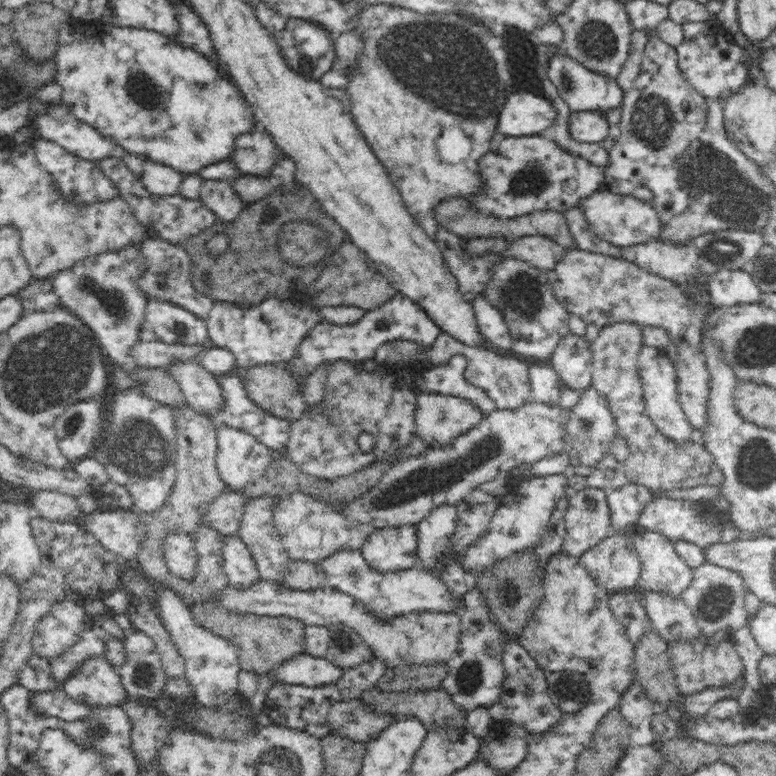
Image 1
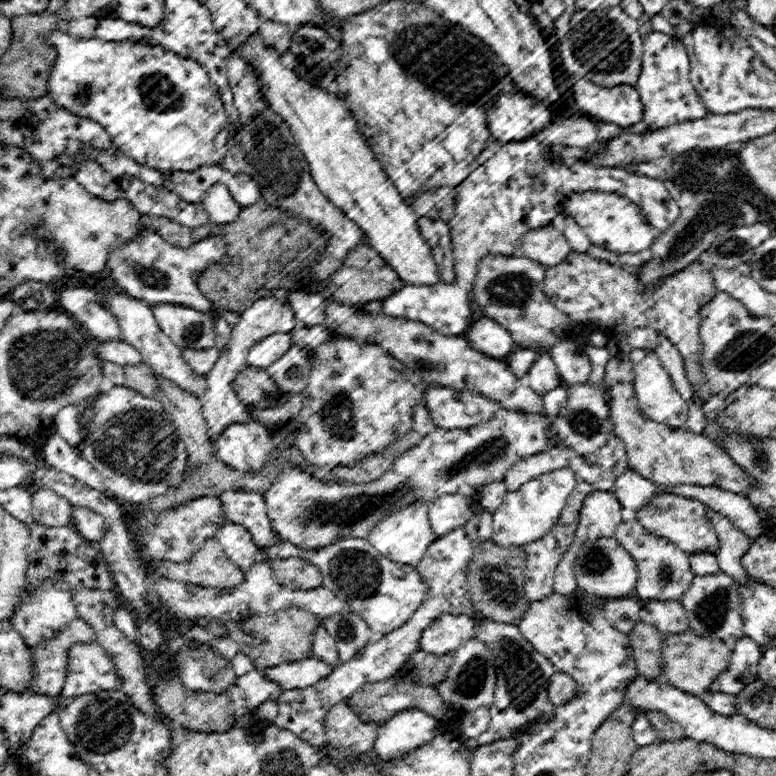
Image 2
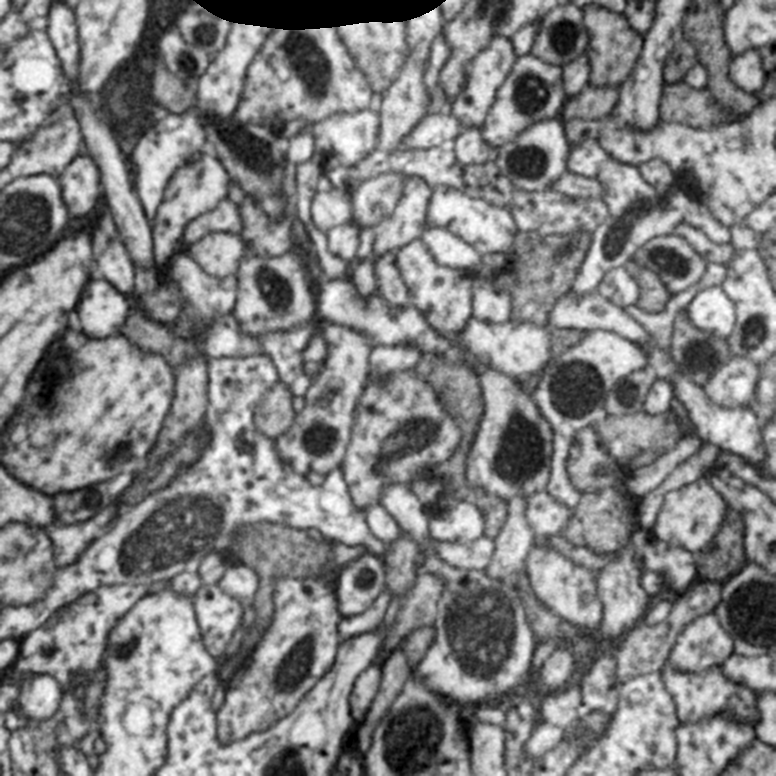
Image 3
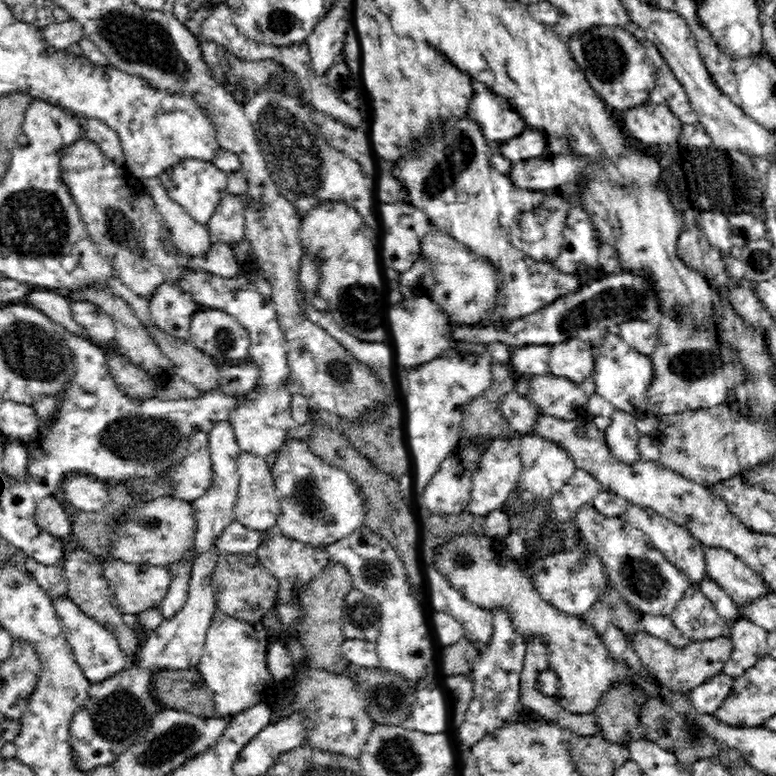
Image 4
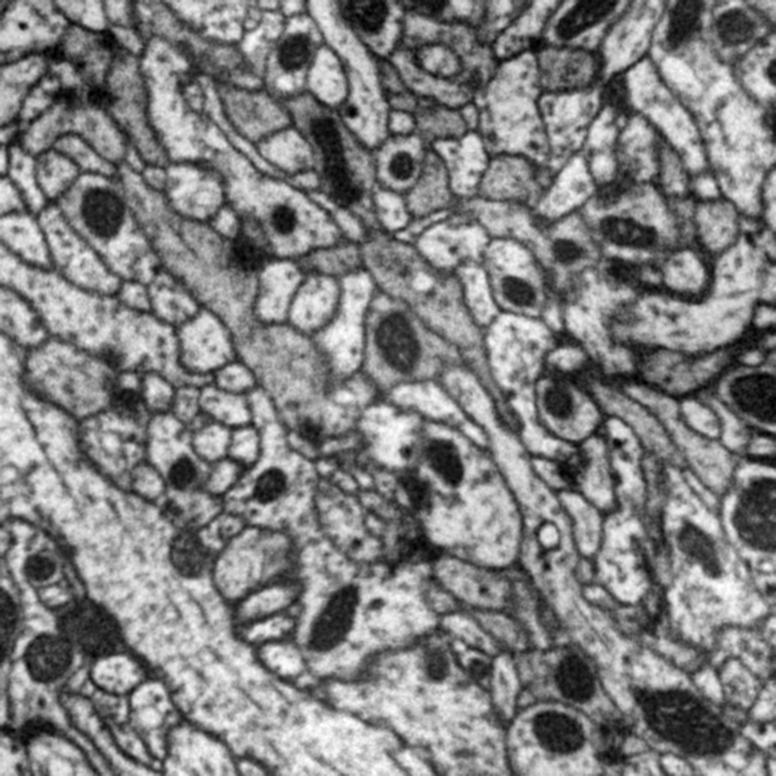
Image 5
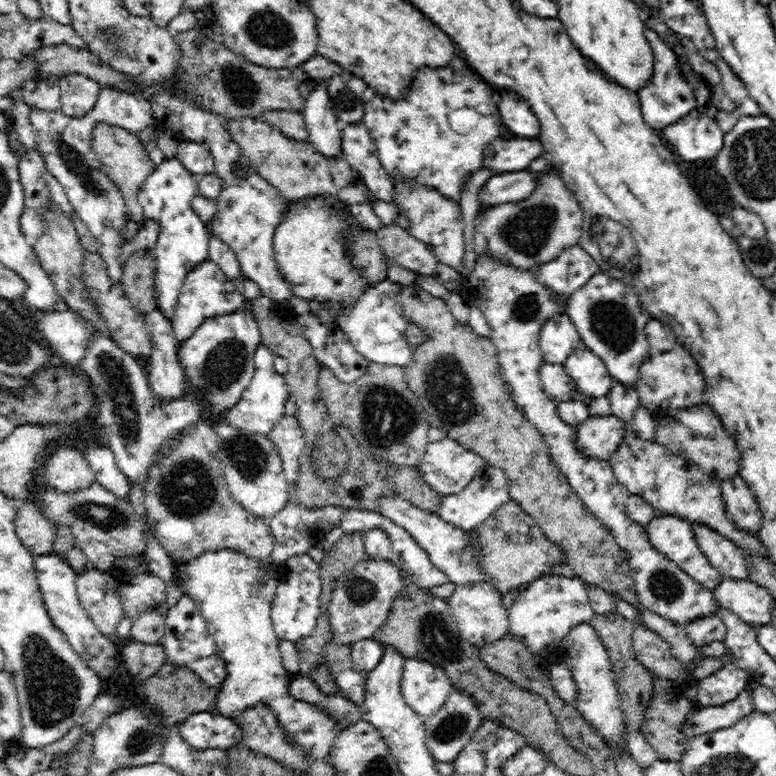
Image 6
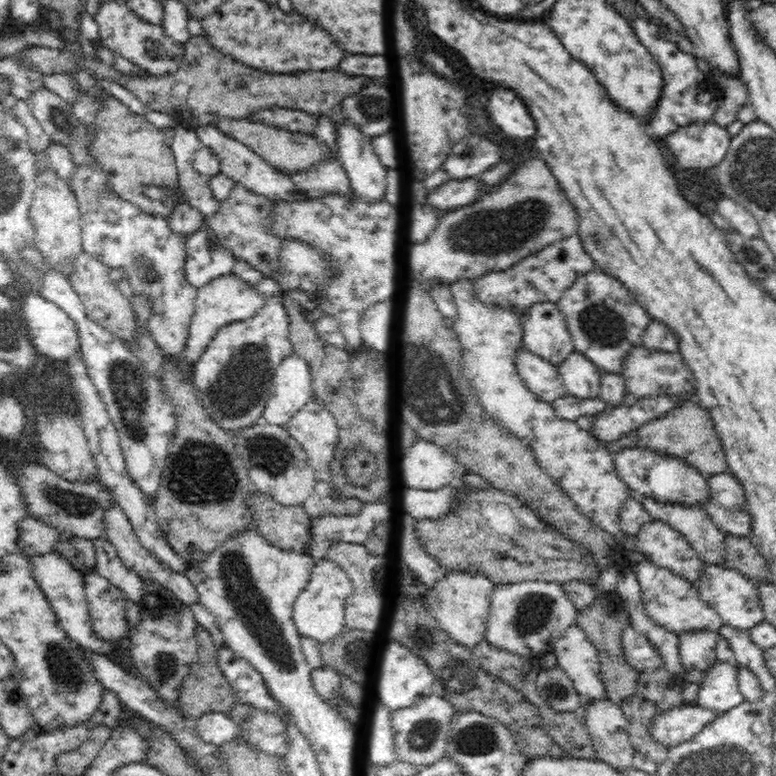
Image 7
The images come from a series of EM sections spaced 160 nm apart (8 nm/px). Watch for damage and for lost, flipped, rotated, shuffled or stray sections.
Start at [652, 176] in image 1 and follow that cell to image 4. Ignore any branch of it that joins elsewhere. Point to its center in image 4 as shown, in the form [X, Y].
[669, 92]

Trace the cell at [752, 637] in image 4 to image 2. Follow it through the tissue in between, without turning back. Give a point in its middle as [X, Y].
[743, 670]

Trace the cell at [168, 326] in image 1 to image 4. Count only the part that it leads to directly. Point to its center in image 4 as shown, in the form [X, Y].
[215, 333]

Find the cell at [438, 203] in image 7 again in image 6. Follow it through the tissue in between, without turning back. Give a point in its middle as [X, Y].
[505, 188]

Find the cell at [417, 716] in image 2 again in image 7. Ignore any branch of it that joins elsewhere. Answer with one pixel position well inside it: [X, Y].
[401, 678]

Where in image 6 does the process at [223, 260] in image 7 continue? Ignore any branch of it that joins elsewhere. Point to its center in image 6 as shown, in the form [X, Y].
[184, 241]

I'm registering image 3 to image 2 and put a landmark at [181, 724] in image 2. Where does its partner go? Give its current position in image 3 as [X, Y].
[752, 541]

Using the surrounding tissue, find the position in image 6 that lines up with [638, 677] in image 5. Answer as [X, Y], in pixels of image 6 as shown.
[170, 85]

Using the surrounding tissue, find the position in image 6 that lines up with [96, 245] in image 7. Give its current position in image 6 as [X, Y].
[88, 245]

